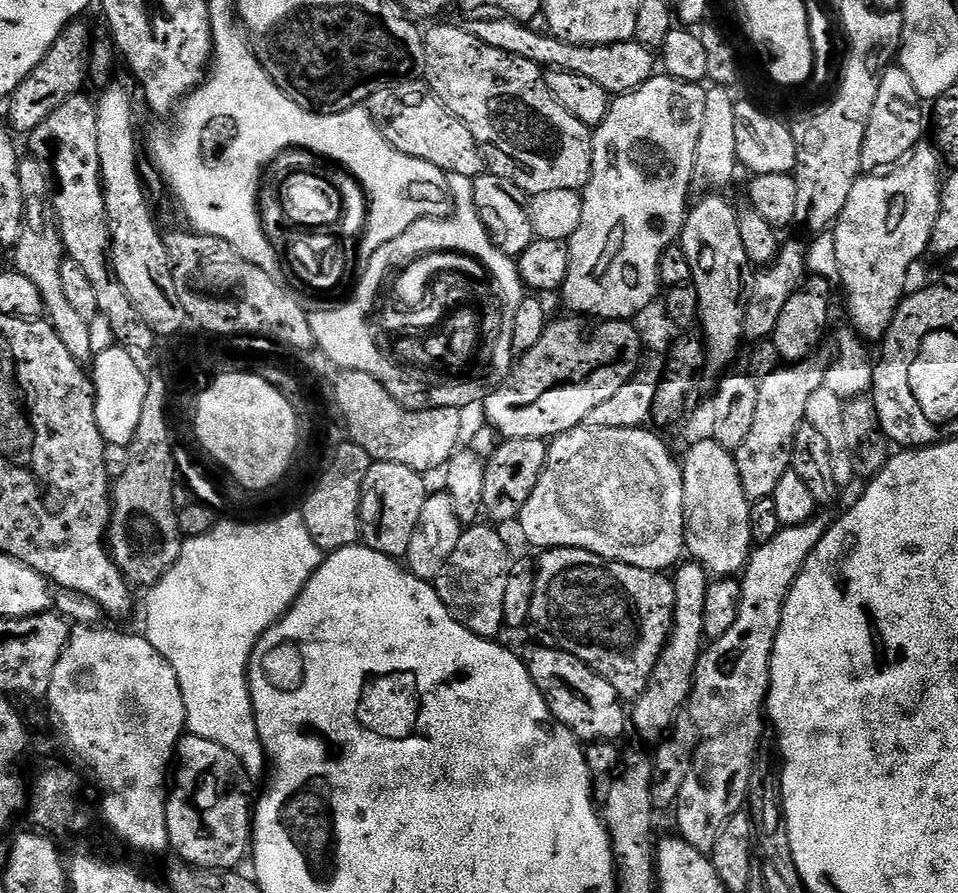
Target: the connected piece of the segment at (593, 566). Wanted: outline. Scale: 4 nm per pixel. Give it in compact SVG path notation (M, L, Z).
M550 548L539 556L531 623L553 636L555 647L574 654L610 682L621 701L636 701L672 633L671 579L665 573L607 560L581 548Z

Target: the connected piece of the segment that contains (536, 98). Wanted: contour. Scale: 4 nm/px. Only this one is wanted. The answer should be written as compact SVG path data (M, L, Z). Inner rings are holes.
M436 24L429 32L425 31L423 33L423 38L424 66L422 69L422 80L428 83L427 91L435 96L436 99L441 100L467 126L470 134L474 136L474 142L480 148L480 153L484 156L484 163L491 175L498 178L506 178L506 182L514 182L514 186L518 186L518 190L522 190L529 197L546 194L546 190L574 190L575 192L580 192L588 185L590 170L592 169L593 129L586 127L582 122L578 122L578 118L574 118L574 114L570 114L570 110L565 110L556 101L554 94L550 94L540 65L530 62L526 58L518 58L514 54L506 54L506 50L498 50L494 46L486 46L486 42L479 40L471 30L464 29L463 32L462 29L455 28L452 24Z

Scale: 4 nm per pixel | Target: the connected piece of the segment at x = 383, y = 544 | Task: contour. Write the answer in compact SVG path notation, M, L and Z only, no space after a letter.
M375 461L366 470L366 482L360 499L360 539L363 547L378 550L393 558L407 557L410 538L422 518L422 506L426 506L430 489L421 473L410 466L398 466L398 462Z

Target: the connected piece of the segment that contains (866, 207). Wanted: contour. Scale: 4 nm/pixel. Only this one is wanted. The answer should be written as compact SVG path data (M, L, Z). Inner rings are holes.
M921 142L903 162L883 174L864 174L857 178L850 190L850 198L846 198L846 206L836 219L830 241L837 260L838 284L844 287L844 296L848 299L851 327L865 341L883 341L896 308L906 295L904 287L908 284L908 271L911 270L912 263L923 252L929 251L934 222L940 213L940 168L942 169L942 157L939 151L931 143Z

